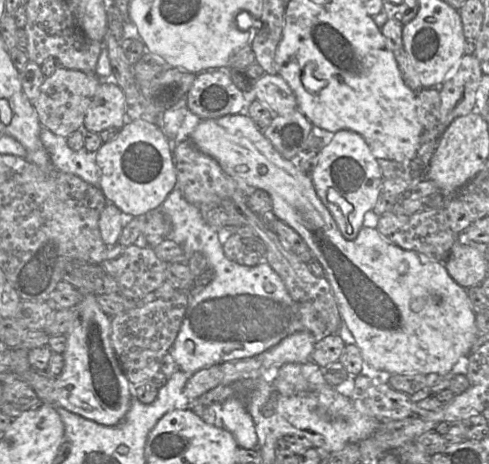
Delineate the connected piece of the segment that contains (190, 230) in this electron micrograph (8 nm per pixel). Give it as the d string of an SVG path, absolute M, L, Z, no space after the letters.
M177 186L169 193L161 208L171 225L167 238L182 247L187 259L196 252L203 254L214 271L213 279L199 293L191 297L177 338L170 349L180 371L191 376L212 365L254 357L297 331L311 332L316 341L328 335L326 324L313 305L294 301L281 277L266 261L263 260L258 265L249 267L229 260L224 253L218 232L205 222L199 206L183 198Z

